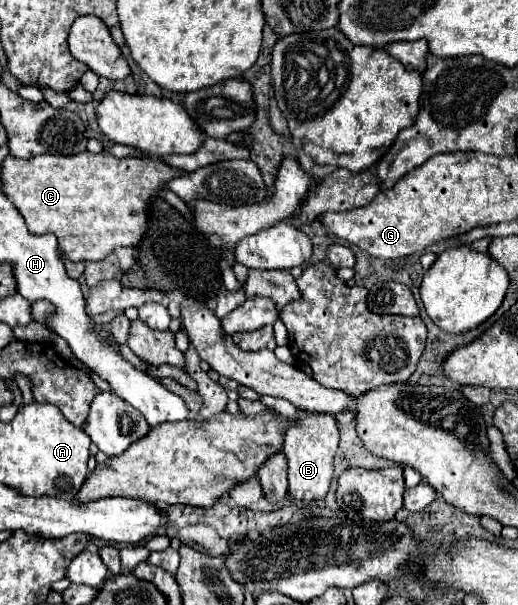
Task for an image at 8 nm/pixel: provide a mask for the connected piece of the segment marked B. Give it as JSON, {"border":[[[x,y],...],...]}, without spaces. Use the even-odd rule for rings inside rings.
{"border":[[[304,414],[304,422],[296,422],[284,438],[284,454],[288,458],[288,496],[298,502],[314,502],[328,494],[334,454],[338,448],[338,426],[328,414]]]}

